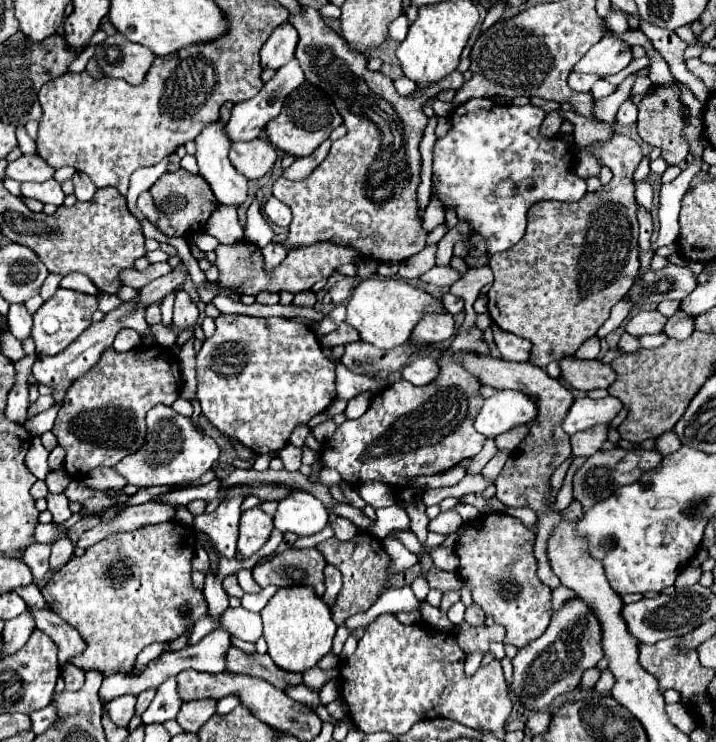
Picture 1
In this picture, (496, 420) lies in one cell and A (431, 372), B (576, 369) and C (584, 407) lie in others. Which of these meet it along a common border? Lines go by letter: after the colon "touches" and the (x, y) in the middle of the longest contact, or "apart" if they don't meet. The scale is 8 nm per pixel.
A: apart
B: apart
C: apart

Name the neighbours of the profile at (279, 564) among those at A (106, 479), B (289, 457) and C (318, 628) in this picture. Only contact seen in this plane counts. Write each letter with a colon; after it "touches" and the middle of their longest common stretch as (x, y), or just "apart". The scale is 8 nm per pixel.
A: apart
B: apart
C: touches (303, 584)

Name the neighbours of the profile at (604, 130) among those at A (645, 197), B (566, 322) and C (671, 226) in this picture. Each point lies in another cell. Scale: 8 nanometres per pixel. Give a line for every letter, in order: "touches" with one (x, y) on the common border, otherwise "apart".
A: apart
B: touches (599, 140)
C: apart

